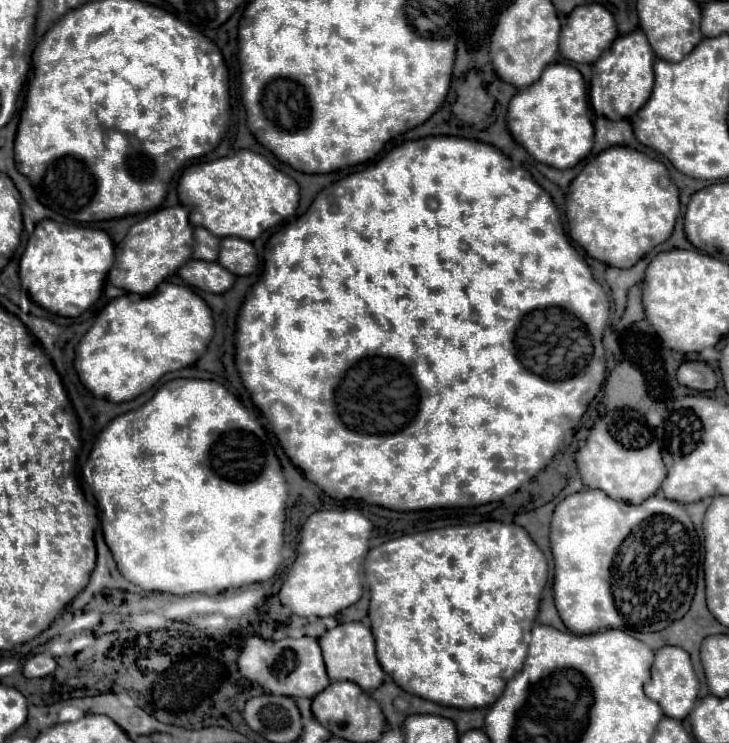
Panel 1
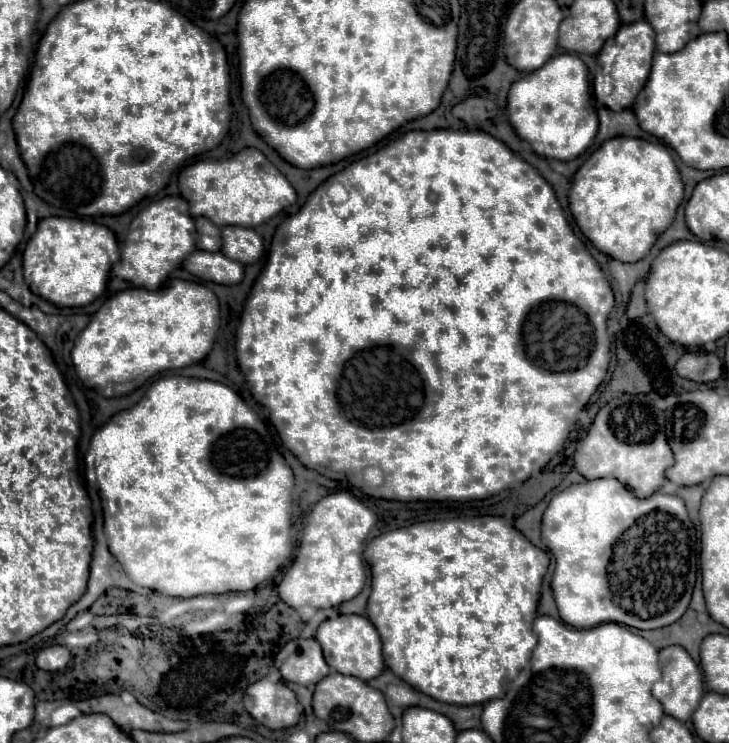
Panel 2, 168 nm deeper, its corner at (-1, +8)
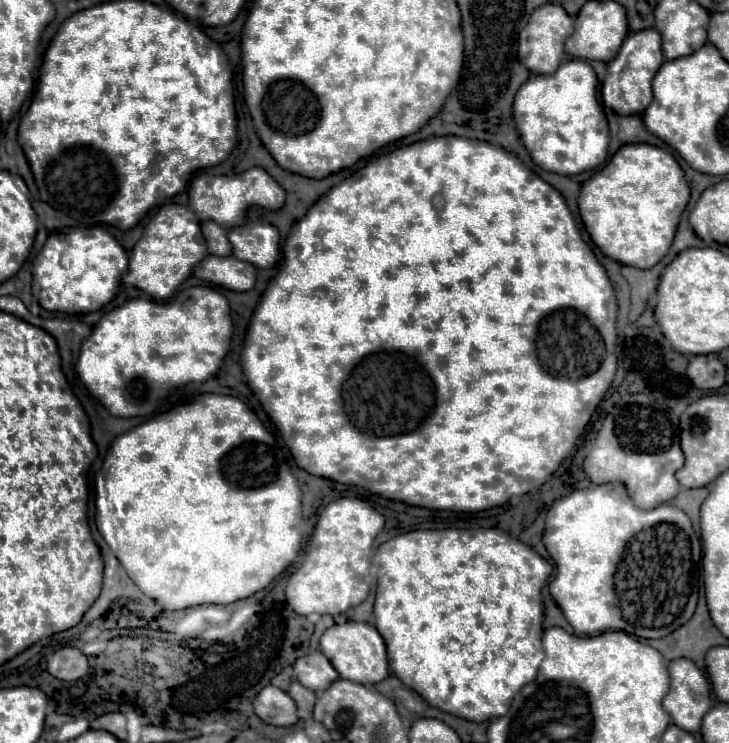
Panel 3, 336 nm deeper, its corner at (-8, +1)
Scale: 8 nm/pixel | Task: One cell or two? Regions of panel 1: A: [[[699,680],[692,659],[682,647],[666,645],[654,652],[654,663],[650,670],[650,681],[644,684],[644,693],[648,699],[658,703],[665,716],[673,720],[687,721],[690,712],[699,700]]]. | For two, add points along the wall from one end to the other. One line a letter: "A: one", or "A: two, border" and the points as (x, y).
A: one

